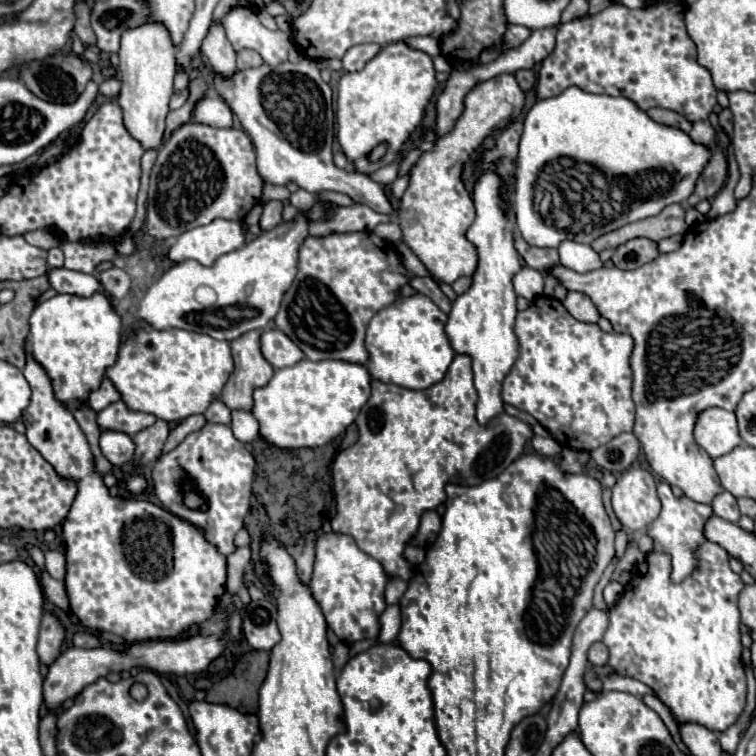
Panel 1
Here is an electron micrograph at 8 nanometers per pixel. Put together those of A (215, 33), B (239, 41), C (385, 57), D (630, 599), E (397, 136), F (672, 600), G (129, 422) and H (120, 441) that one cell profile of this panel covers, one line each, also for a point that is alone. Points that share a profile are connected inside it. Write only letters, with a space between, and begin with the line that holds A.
A
B
C E
D F
G
H

